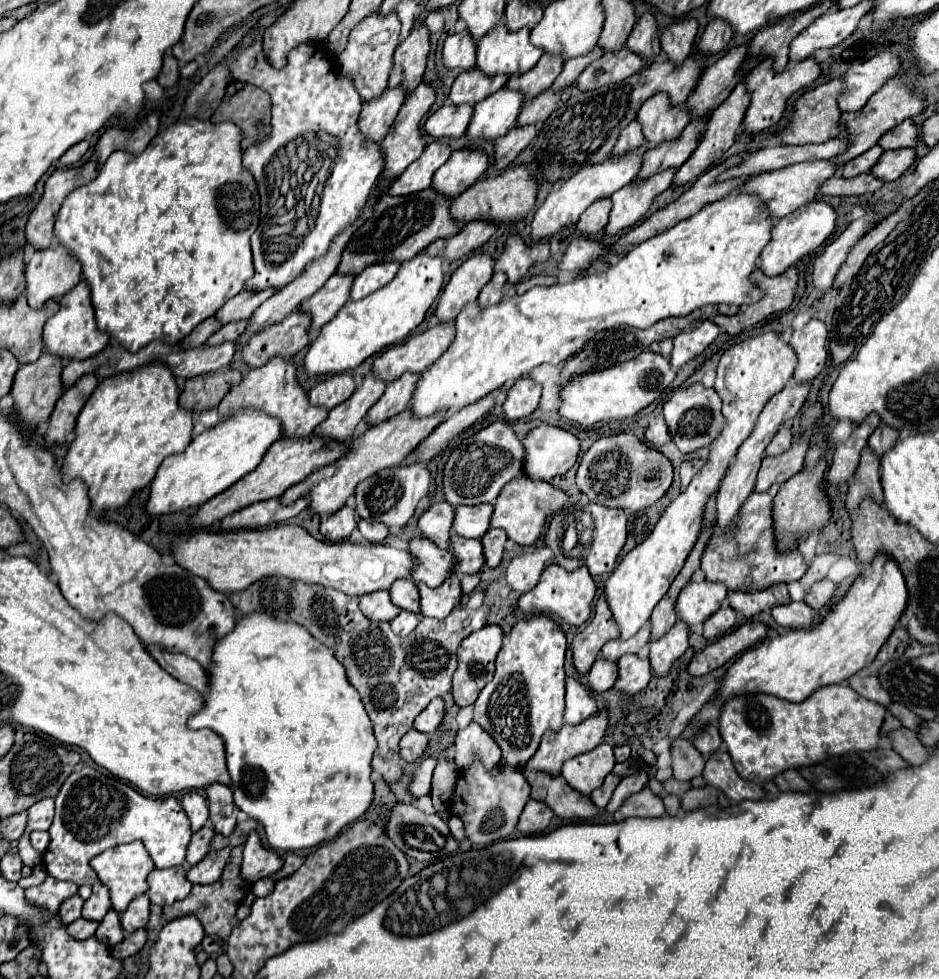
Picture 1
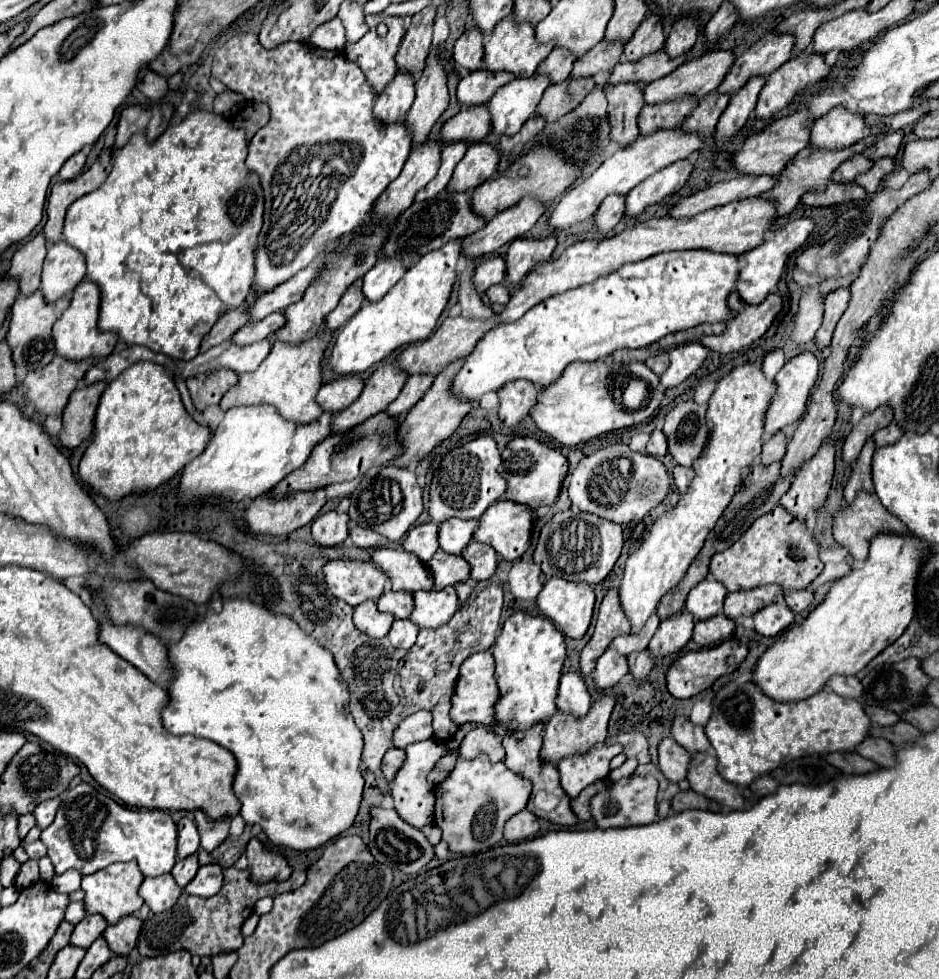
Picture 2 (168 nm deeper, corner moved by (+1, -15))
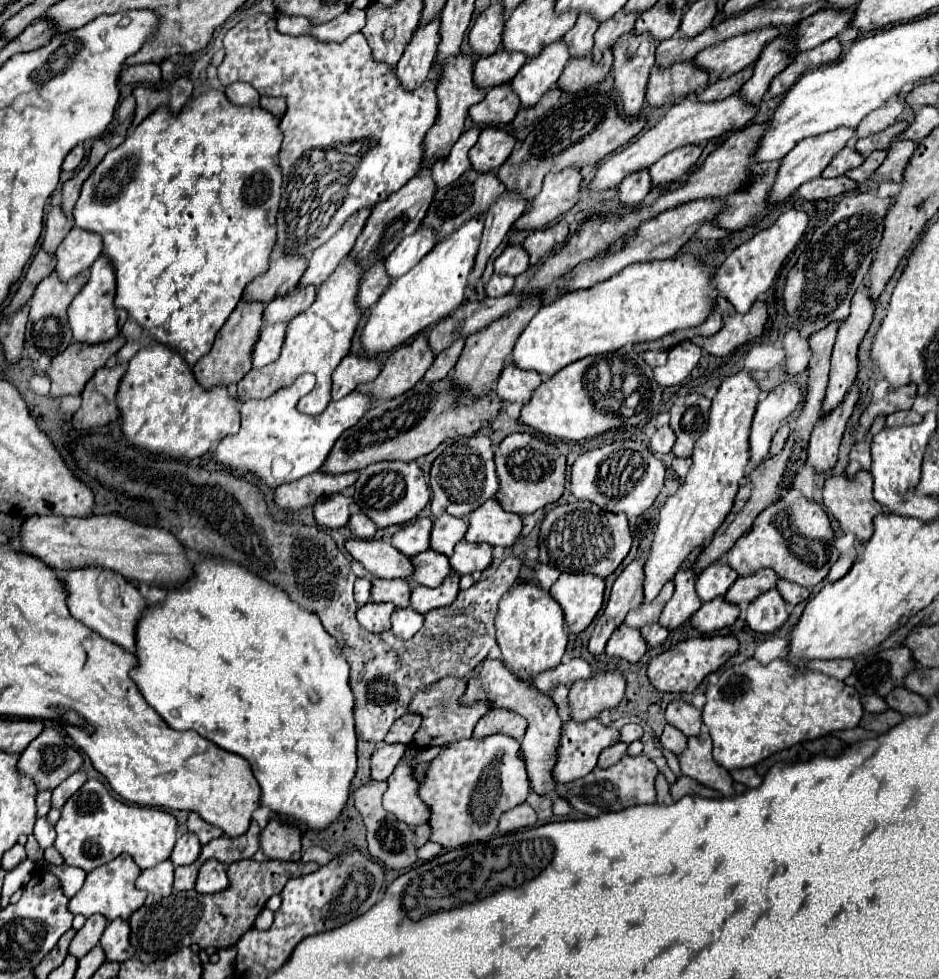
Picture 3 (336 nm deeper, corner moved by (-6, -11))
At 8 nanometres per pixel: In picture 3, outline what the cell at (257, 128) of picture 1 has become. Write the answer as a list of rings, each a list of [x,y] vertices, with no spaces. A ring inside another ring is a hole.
[[[263,96],[261,98],[261,108],[271,112],[275,118],[283,118],[285,114],[285,100],[283,98],[269,98],[269,96]]]

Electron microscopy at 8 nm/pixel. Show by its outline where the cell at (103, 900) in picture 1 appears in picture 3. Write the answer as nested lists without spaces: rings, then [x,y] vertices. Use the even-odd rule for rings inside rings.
[[[89,916],[87,922],[85,922],[85,926],[83,926],[83,928],[75,934],[75,938],[71,940],[69,954],[77,956],[77,958],[83,958],[93,946],[99,944],[105,926],[107,926],[105,916]]]

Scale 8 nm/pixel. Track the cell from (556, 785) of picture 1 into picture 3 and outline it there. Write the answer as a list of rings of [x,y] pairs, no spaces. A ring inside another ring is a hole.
[[[485,658],[481,662],[481,670],[475,672],[473,676],[469,676],[467,690],[461,698],[461,704],[477,704],[477,702],[487,702],[489,708],[509,708],[509,712],[517,712],[519,716],[523,716],[527,720],[527,732],[521,740],[521,754],[523,754],[523,760],[527,766],[531,788],[539,796],[547,796],[549,792],[553,792],[557,782],[553,782],[551,774],[553,774],[553,768],[557,762],[557,748],[559,748],[559,738],[561,738],[561,728],[563,728],[563,722],[557,714],[553,700],[549,696],[541,694],[537,688],[533,690],[529,684],[515,678],[503,666],[501,660]]]

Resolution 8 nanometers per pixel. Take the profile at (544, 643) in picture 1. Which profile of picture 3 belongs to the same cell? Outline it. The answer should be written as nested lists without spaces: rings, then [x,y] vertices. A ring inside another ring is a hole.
[[[515,584],[513,592],[509,590],[497,612],[497,644],[503,654],[503,664],[523,682],[533,686],[533,680],[545,672],[557,668],[567,648],[567,632],[563,622],[561,606],[535,584]]]

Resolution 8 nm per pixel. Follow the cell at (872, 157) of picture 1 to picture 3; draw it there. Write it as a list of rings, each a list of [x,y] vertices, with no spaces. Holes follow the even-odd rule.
[[[843,148],[833,160],[831,164],[823,170],[823,178],[837,178],[837,176],[843,176],[847,170],[853,170],[857,166],[861,166],[865,160],[865,156],[857,154],[855,148]]]

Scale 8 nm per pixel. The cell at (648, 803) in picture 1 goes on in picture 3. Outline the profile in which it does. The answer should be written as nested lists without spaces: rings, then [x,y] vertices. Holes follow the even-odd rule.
[[[639,754],[635,758],[625,756],[615,766],[611,766],[607,770],[595,768],[593,772],[589,772],[581,780],[575,780],[573,784],[557,784],[555,792],[559,796],[567,798],[567,786],[569,786],[569,802],[571,802],[571,806],[575,810],[583,812],[585,816],[597,818],[601,814],[619,812],[619,810],[639,806],[639,804],[655,804],[655,800],[657,800],[657,790],[655,790],[657,774],[659,774],[659,768],[645,754]]]

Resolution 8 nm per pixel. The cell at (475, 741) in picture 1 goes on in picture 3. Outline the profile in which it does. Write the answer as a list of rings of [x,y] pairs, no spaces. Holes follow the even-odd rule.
[[[491,710],[487,712],[475,726],[473,730],[473,738],[483,738],[483,736],[493,736],[495,732],[503,732],[505,736],[513,736],[515,740],[521,740],[525,734],[527,722],[509,712],[509,710]]]

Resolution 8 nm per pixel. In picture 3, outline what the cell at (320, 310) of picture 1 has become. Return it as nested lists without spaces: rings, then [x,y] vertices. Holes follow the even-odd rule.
[[[377,262],[373,268],[369,268],[363,274],[363,278],[359,282],[359,294],[355,298],[355,304],[361,310],[369,310],[379,300],[379,296],[385,292],[389,282],[391,282],[391,278],[385,274],[383,262]]]

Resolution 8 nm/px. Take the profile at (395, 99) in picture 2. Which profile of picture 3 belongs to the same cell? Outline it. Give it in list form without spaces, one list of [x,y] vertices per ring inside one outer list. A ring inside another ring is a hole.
[[[439,18],[415,30],[411,44],[405,48],[405,54],[401,56],[395,68],[399,84],[405,90],[415,90],[429,78],[437,44],[439,44]]]

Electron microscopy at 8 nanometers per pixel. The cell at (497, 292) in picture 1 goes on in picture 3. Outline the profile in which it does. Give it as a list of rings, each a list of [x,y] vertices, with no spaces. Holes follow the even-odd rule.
[[[493,276],[491,282],[485,286],[485,290],[487,290],[487,296],[497,298],[497,296],[509,294],[513,290],[513,284],[515,284],[515,278],[511,276]]]

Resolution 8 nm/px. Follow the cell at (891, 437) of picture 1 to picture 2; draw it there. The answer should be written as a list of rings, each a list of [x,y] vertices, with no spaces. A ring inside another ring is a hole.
[[[892,422],[890,426],[878,430],[878,432],[874,434],[874,440],[876,440],[876,446],[882,446],[882,444],[894,444],[894,440],[898,440],[902,434],[904,434],[902,428],[900,428],[896,422]]]

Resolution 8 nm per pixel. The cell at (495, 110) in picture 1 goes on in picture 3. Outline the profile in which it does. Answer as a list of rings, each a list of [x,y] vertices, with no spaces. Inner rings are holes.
[[[559,40],[543,48],[543,52],[537,58],[529,60],[517,72],[517,76],[509,82],[509,86],[519,96],[521,108],[531,108],[543,98],[543,94],[549,88],[555,86],[567,60],[569,60],[567,46],[563,40]]]

